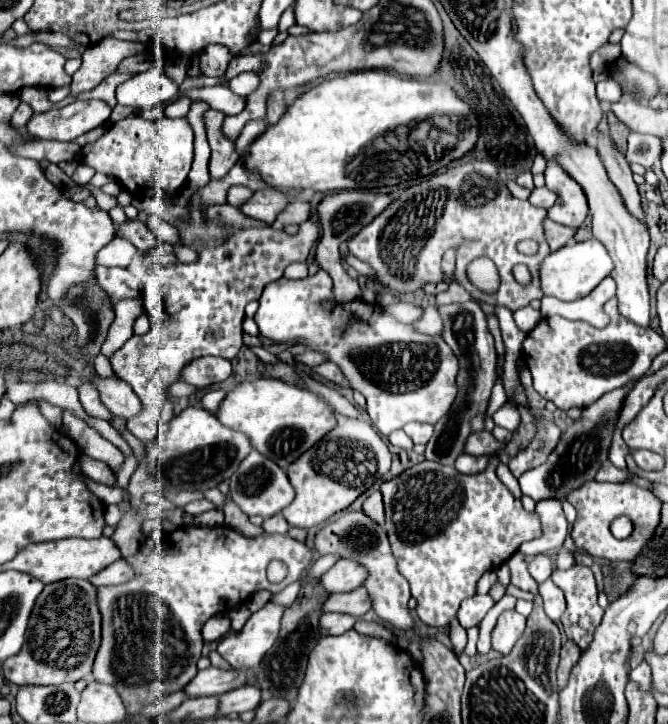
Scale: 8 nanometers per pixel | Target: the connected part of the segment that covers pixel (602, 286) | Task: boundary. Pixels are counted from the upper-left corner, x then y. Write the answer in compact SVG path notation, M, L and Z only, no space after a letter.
M608 278L596 286L596 292L590 292L588 296L574 302L542 298L542 316L564 316L570 320L584 320L602 328L609 323L603 306L614 294L616 294L616 282Z

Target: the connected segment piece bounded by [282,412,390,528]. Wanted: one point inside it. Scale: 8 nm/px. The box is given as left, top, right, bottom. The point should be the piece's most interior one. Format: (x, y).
(328, 478)

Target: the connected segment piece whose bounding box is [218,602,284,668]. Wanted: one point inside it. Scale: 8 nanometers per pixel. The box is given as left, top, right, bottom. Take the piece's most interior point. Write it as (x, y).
(244, 649)

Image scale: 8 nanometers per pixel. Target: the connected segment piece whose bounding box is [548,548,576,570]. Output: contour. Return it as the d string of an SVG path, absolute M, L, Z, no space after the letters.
M558 548L558 550L552 550L552 552L548 552L548 554L558 554L558 560L556 560L556 566L558 566L558 569L568 570L568 568L572 568L572 564L576 564L574 556L572 556L570 552L562 550L562 548Z

